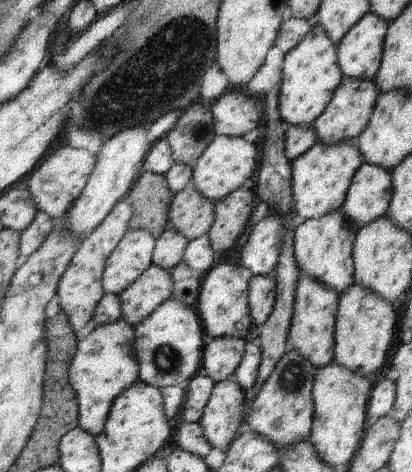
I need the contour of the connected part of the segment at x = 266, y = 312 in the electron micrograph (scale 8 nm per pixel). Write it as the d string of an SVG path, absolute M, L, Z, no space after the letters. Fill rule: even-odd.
M250 275L250 308L255 325L262 327L274 312L274 305L278 297L278 283L275 275Z

